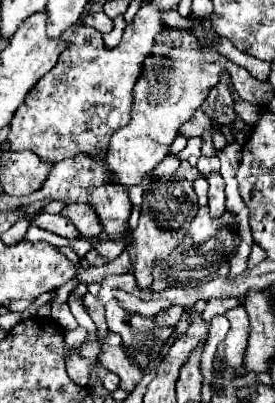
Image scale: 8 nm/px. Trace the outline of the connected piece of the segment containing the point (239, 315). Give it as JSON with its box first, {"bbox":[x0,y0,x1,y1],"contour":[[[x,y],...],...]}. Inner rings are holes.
{"bbox":[215,305,247,369],"contour":[[[239,305],[227,311],[225,317],[229,319],[231,329],[227,337],[219,343],[215,357],[221,357],[225,365],[233,365],[233,369],[239,369],[243,363],[243,351],[247,345],[247,311],[243,305]]]}

